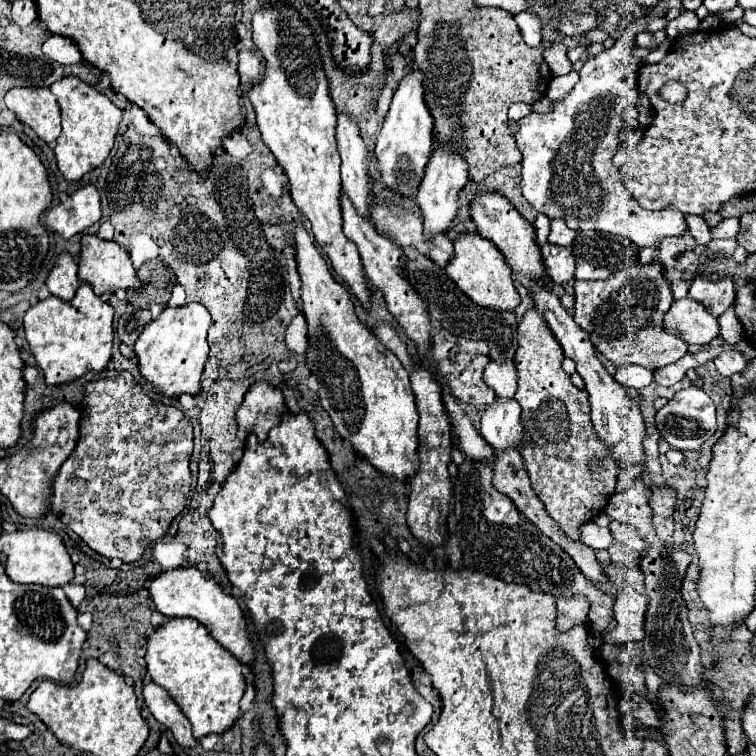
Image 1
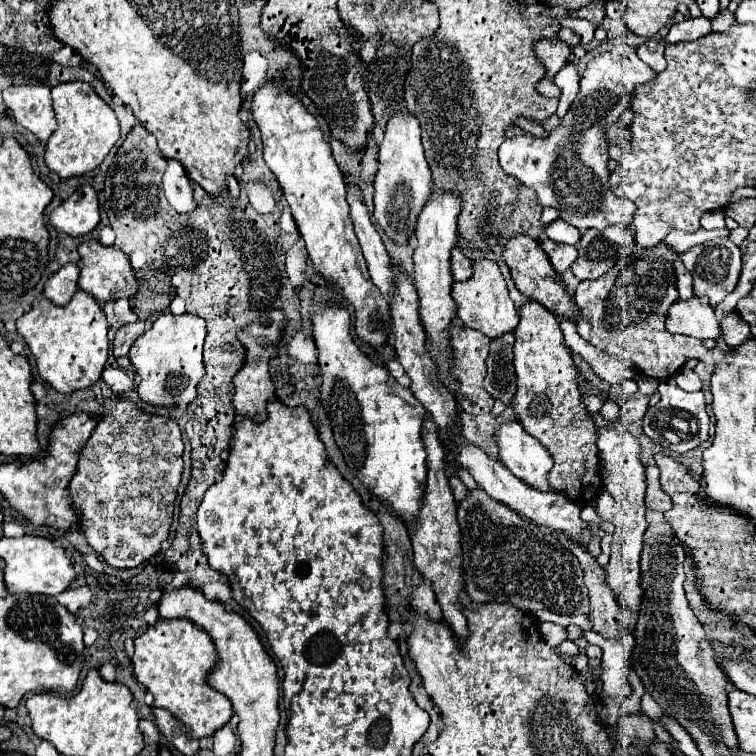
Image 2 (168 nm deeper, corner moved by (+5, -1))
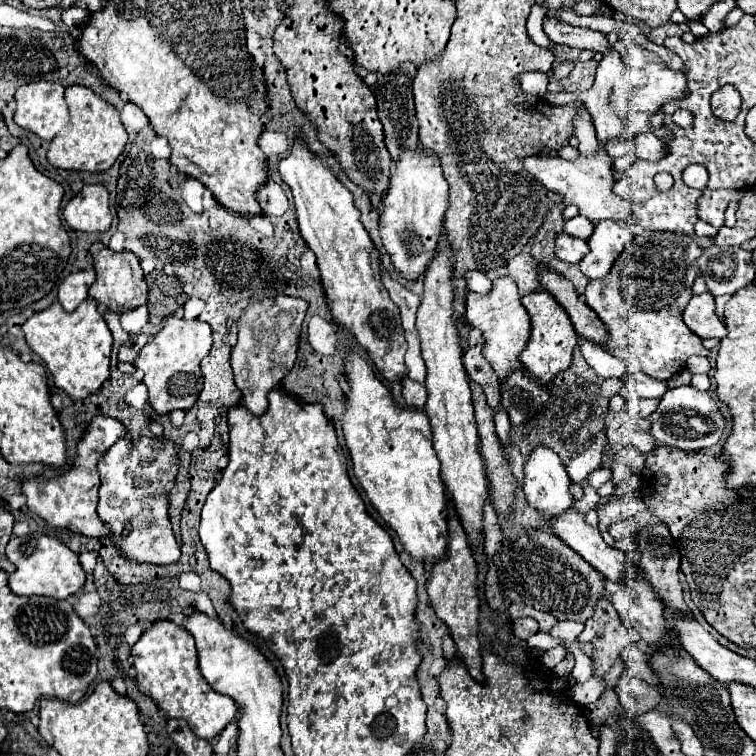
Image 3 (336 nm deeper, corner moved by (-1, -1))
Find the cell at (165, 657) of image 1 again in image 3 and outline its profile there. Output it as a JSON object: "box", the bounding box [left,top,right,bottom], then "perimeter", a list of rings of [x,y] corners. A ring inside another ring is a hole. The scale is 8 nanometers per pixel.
{"box":[132,621,238,739],"perimeter":[[[156,621],[132,647],[136,683],[140,691],[144,691],[144,695],[152,697],[156,705],[168,713],[168,717],[186,719],[194,735],[198,735],[200,739],[212,739],[236,719],[238,707],[230,697],[216,693],[206,683],[198,669],[196,653],[198,651],[194,637],[182,625],[176,625],[172,621]]]}

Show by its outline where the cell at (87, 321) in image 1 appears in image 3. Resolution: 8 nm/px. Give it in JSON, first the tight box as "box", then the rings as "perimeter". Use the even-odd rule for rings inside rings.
{"box":[22,299,112,399],"perimeter":[[[86,299],[72,313],[66,313],[62,305],[54,301],[48,309],[34,313],[22,325],[22,331],[30,349],[42,357],[48,371],[52,373],[54,385],[66,391],[72,399],[84,399],[92,395],[110,377],[108,367],[112,351],[112,333],[94,299]]]}

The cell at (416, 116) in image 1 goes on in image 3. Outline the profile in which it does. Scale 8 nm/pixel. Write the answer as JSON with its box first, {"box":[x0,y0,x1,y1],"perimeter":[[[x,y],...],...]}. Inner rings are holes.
{"box":[380,145,448,279],"perimeter":[[[422,145],[414,151],[406,149],[394,161],[390,187],[382,197],[382,213],[380,213],[380,235],[386,251],[392,255],[392,263],[396,271],[400,271],[406,279],[418,279],[428,261],[434,255],[438,239],[444,231],[444,211],[448,207],[448,183],[442,177],[442,169],[438,165],[436,155],[424,151]]]}

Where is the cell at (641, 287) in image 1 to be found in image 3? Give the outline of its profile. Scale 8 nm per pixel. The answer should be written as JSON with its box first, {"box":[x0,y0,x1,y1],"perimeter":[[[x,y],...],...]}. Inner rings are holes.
{"box":[584,233,708,381],"perimeter":[[[638,233],[624,253],[614,261],[610,273],[588,283],[584,301],[596,311],[608,329],[606,349],[630,347],[642,363],[642,371],[654,379],[668,381],[686,367],[690,355],[708,355],[702,339],[682,321],[682,311],[692,297],[692,283],[698,275],[696,259],[702,249],[688,235]]]}

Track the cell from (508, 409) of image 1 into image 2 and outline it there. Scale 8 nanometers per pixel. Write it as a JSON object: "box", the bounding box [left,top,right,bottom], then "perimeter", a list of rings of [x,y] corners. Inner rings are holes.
{"box":[496,423,554,491],"perimeter":[[[504,423],[496,429],[496,443],[500,447],[500,461],[538,491],[554,491],[548,483],[548,473],[554,465],[552,455],[538,439],[528,435],[520,423]]]}

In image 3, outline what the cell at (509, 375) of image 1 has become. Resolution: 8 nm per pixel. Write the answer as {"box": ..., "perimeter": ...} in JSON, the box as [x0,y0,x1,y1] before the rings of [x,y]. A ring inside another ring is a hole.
{"box":[494,409,510,445],"perimeter":[[[500,409],[500,411],[496,411],[494,413],[494,423],[496,423],[496,435],[498,435],[498,439],[504,443],[504,445],[508,445],[510,441],[508,441],[508,437],[510,437],[510,419],[508,419],[508,415],[506,415],[506,411],[504,409]]]}

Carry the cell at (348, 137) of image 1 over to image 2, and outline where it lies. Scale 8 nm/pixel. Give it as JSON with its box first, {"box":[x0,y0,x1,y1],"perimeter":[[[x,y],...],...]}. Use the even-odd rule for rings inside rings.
{"box":[348,185,394,295],"perimeter":[[[348,185],[348,205],[352,209],[352,221],[354,229],[362,247],[362,255],[368,263],[368,273],[372,283],[384,293],[392,295],[394,291],[394,273],[392,273],[392,261],[384,249],[384,243],[374,229],[368,209],[362,201],[362,191],[354,185]]]}

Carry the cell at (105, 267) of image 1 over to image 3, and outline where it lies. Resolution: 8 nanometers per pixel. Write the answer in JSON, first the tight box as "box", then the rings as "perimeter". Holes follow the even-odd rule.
{"box":[88,243,148,313],"perimeter":[[[92,243],[90,253],[94,257],[94,269],[96,269],[96,281],[90,287],[88,295],[96,299],[98,303],[106,305],[110,311],[124,313],[128,309],[134,309],[138,305],[144,305],[148,299],[148,285],[144,283],[144,273],[140,269],[140,261],[130,251],[112,251],[104,243]]]}

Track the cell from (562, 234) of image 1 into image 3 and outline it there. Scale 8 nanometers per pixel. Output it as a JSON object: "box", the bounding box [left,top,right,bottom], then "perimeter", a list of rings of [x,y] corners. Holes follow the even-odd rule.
{"box":[564,215,594,239],"perimeter":[[[576,215],[576,217],[568,219],[566,225],[564,225],[564,233],[572,235],[572,237],[578,237],[578,239],[588,239],[592,235],[592,231],[594,231],[594,225],[582,215]]]}

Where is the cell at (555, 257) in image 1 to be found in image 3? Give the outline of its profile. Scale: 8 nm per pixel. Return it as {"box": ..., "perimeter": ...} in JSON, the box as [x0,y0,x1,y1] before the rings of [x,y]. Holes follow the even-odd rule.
{"box":[554,233,588,263],"perimeter":[[[562,233],[562,235],[558,235],[554,251],[556,251],[560,261],[580,263],[584,259],[584,255],[588,253],[588,243],[582,241],[582,239],[576,239],[576,237],[570,237],[570,235]]]}

